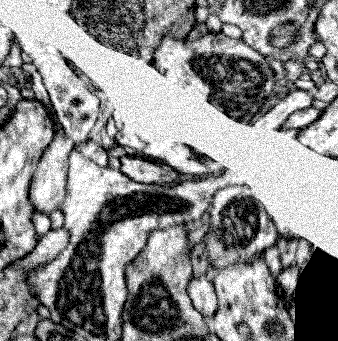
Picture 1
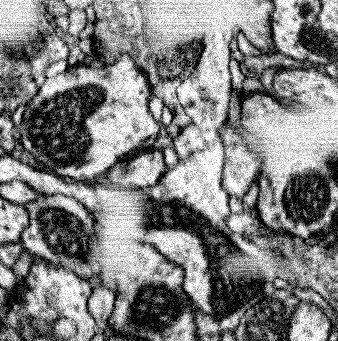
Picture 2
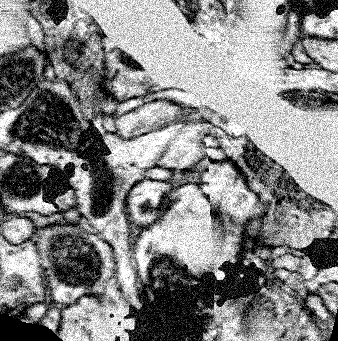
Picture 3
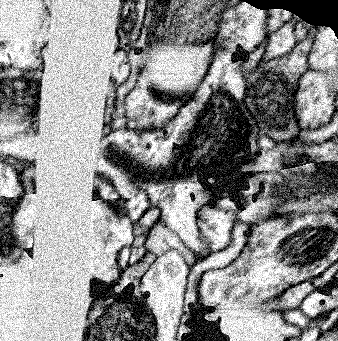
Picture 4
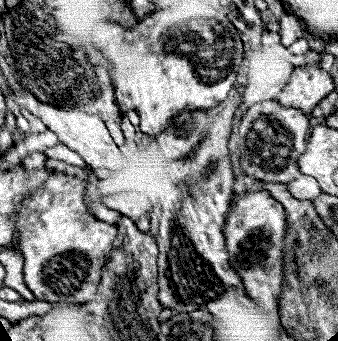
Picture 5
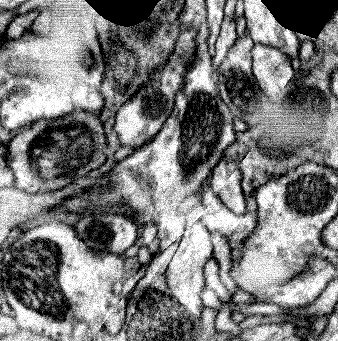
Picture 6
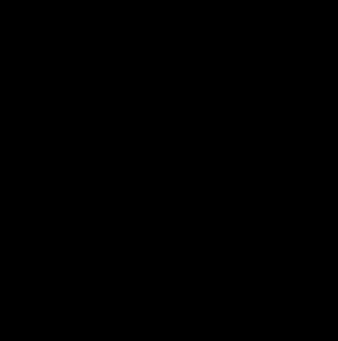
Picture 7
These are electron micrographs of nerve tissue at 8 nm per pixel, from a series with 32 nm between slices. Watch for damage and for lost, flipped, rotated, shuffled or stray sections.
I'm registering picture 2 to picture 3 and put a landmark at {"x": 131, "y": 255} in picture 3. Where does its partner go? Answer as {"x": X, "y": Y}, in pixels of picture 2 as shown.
{"x": 74, "y": 182}

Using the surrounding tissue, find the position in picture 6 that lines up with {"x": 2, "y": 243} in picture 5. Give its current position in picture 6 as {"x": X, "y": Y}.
{"x": 323, "y": 256}

